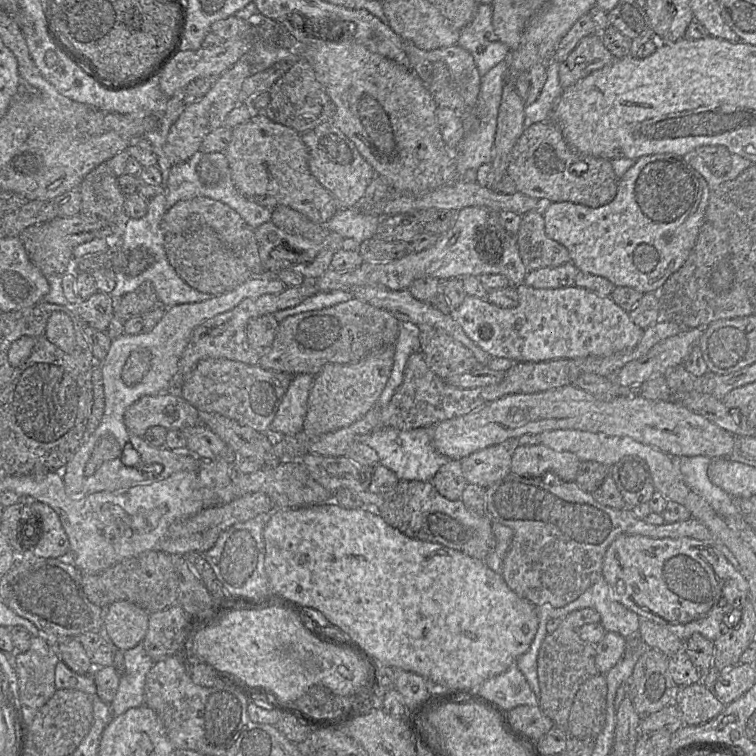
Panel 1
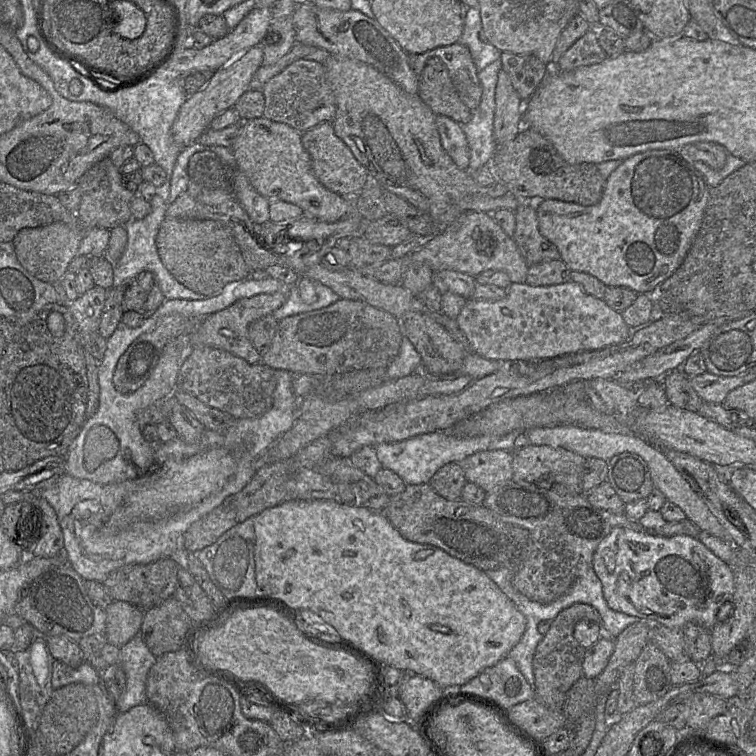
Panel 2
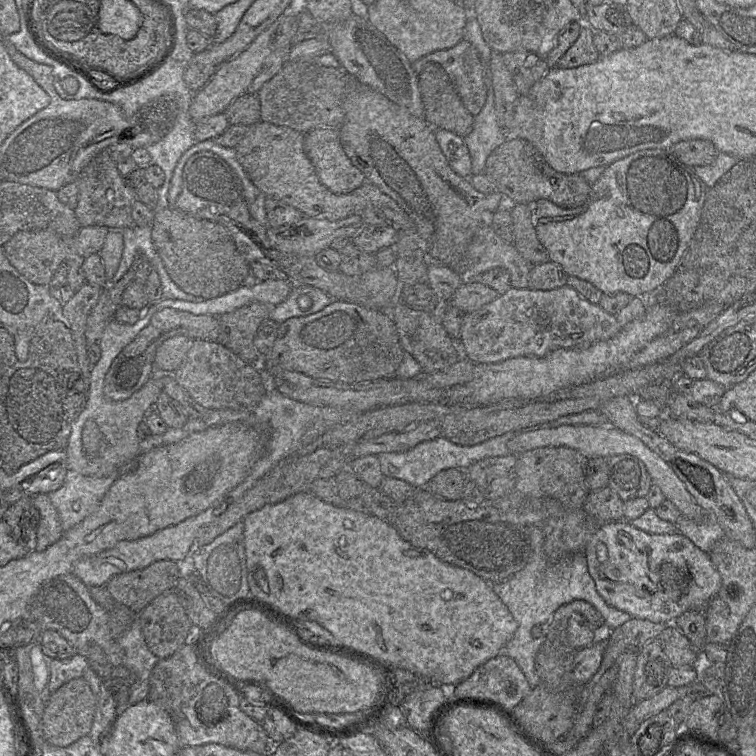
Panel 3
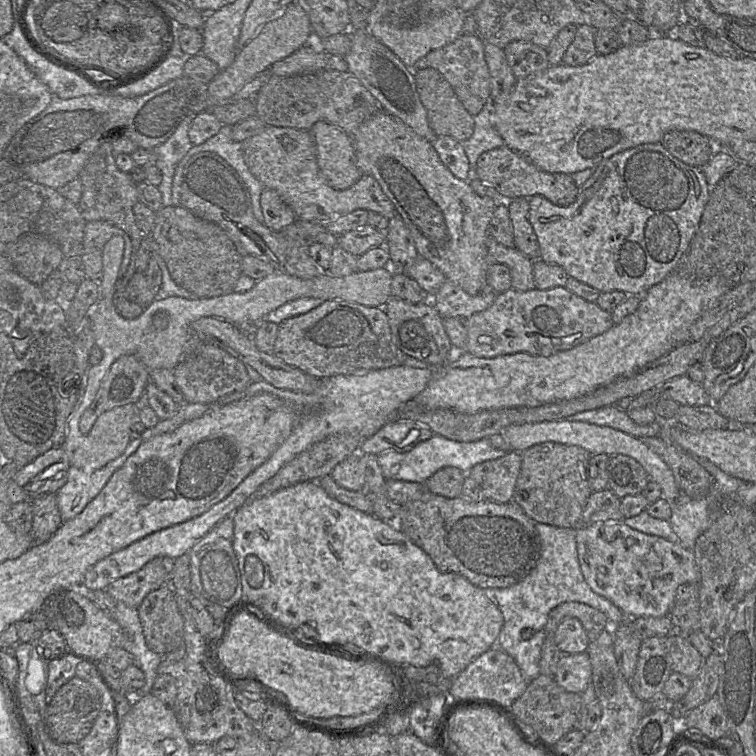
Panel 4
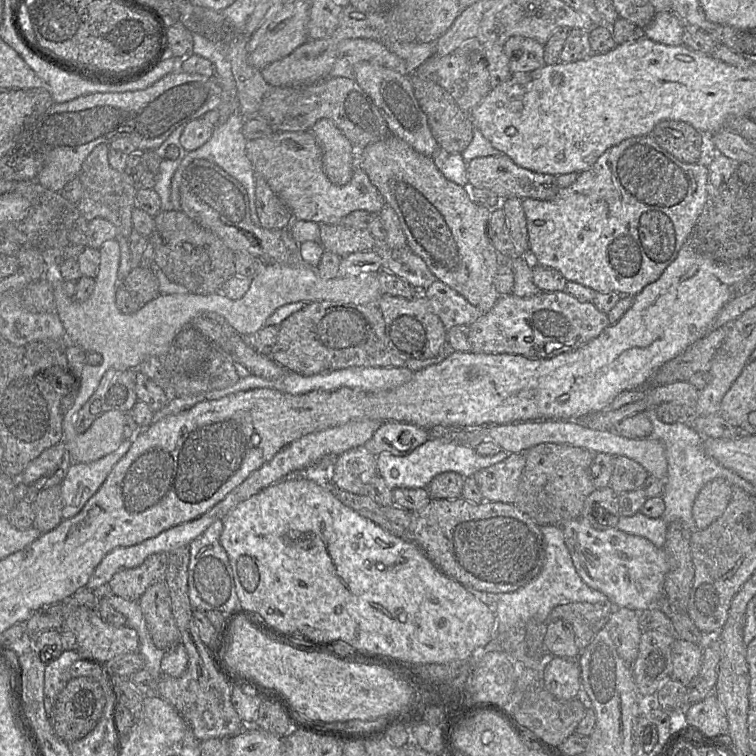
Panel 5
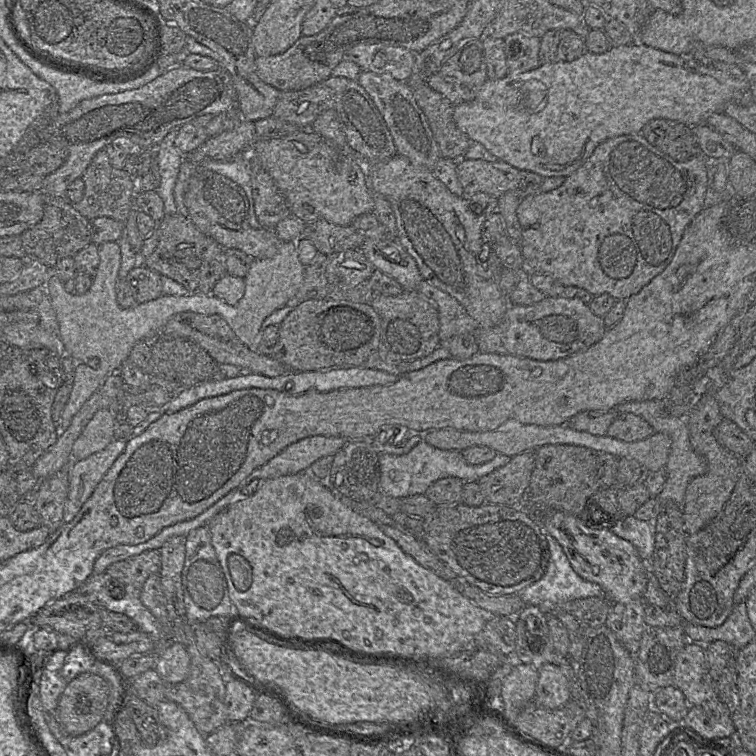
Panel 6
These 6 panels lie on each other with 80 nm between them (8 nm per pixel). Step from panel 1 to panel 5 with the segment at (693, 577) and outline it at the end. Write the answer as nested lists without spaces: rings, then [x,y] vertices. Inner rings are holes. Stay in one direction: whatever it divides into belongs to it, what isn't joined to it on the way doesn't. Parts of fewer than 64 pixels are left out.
[[[582,516],[565,522],[561,528],[576,571],[588,586],[606,595],[614,607],[629,608],[639,613],[656,607],[664,595],[668,572],[663,548],[617,528],[597,530]]]

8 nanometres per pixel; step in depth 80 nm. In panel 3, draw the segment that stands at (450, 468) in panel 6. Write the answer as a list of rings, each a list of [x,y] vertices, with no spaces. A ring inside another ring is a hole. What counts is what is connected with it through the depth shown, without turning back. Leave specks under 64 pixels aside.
[[[510,431],[474,445],[456,444],[439,435],[433,439],[422,441],[404,452],[379,454],[381,472],[384,476],[404,480],[415,488],[427,487],[430,479],[443,469],[458,468],[466,470],[473,463],[484,458],[507,455],[510,453],[507,442],[515,436],[516,432],[518,431]]]

